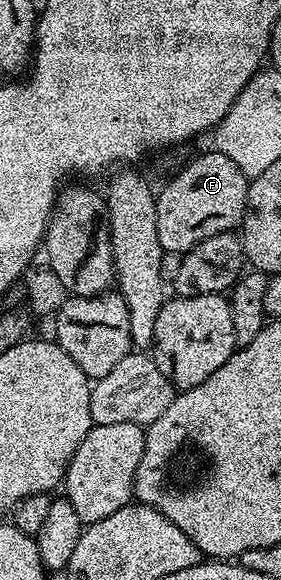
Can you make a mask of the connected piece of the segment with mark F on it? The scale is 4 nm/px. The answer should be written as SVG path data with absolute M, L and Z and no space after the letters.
M209 151L201 157L196 157L181 173L176 173L168 181L168 186L164 190L159 190L156 198L156 214L158 215L158 243L166 253L185 254L193 249L202 239L210 239L210 235L227 233L235 230L243 222L244 207L248 203L249 178L234 167L231 159L226 159L226 155Z

